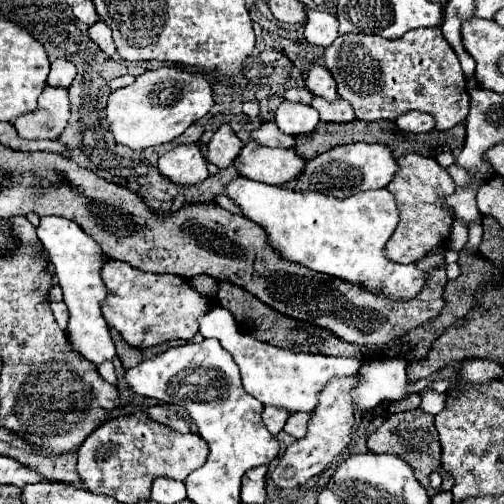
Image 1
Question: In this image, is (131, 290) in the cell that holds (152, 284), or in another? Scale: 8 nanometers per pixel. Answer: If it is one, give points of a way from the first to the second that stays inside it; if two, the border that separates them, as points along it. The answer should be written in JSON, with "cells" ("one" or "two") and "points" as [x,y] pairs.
{"cells":"one","points":[[140,282]]}

